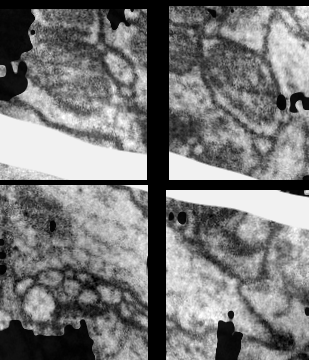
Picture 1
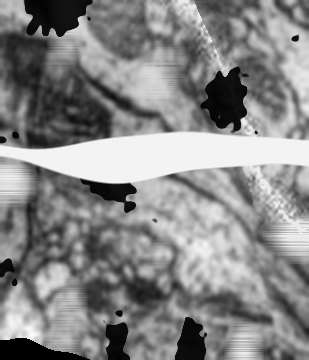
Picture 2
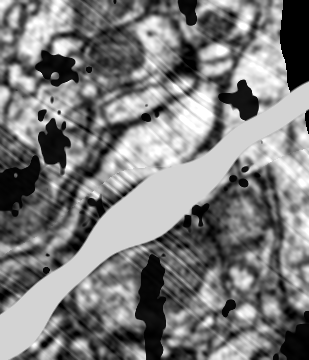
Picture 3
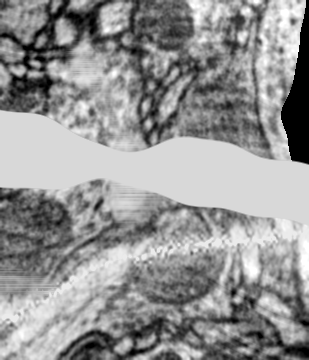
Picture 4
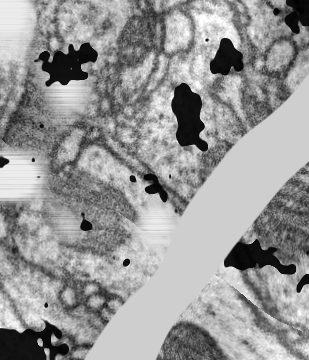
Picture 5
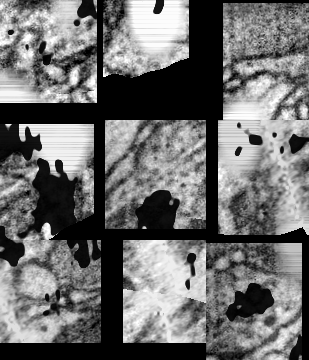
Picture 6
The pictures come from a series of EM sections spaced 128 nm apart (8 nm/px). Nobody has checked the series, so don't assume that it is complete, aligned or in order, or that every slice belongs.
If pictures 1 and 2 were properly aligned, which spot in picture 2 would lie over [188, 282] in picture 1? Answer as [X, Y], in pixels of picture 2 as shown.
[197, 222]

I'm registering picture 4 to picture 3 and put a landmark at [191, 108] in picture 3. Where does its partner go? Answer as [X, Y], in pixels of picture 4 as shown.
[229, 76]

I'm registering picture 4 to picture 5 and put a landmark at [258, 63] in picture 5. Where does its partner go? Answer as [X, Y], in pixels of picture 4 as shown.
[33, 55]

